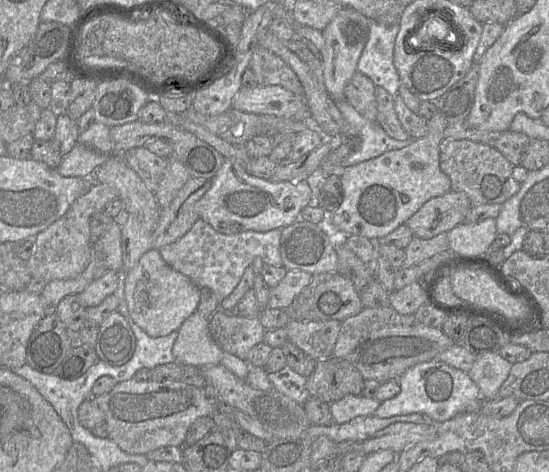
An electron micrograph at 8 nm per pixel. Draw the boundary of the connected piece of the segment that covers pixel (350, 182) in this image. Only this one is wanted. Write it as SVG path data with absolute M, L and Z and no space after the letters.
M436 112L427 121L427 134L424 137L413 139L410 145L401 149L390 150L367 161L341 168L342 203L333 214L328 214L330 233L337 239L344 235L359 235L378 240L404 224L429 199L451 191L450 179L441 170L439 160L439 147L447 126L444 117Z

